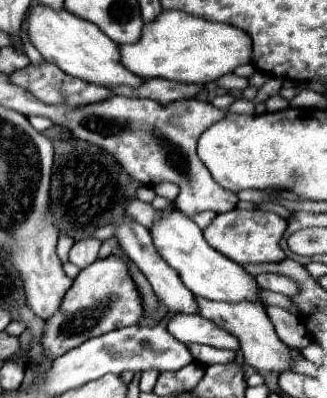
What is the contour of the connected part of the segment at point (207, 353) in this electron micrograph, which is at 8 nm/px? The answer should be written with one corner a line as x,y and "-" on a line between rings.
187,345
191,355
195,357
197,363
209,366
213,364
226,364
235,361
235,351
225,351
225,349
217,349
217,347
209,347
209,345

